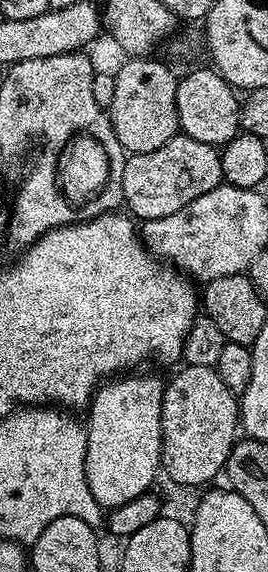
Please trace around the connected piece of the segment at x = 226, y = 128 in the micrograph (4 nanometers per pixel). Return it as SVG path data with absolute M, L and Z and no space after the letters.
M216 69L193 70L186 78L182 77L177 83L177 115L179 130L195 140L203 140L203 144L222 147L241 130L239 112L241 103L239 94L230 86L223 75Z

